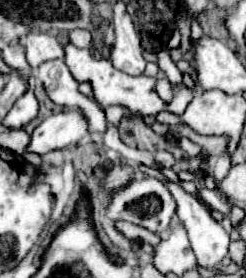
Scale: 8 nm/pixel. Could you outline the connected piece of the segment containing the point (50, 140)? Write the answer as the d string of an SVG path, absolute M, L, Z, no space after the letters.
M78 108L64 110L42 120L42 124L32 134L28 152L36 152L42 156L50 150L64 150L76 146L86 136L86 132L88 132L86 116Z

